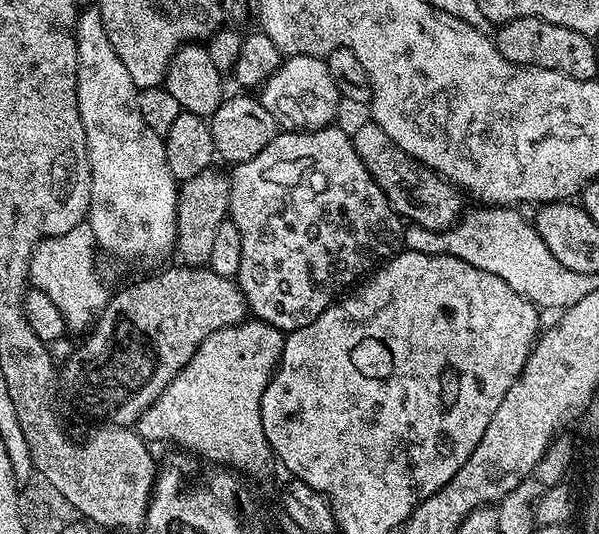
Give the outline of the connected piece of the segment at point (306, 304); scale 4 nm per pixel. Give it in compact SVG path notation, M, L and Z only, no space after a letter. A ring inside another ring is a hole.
M332 124L323 127L322 130L280 132L275 135L268 146L261 148L261 152L257 152L257 156L253 156L253 160L238 163L232 169L235 171L230 171L229 174L231 187L229 188L227 212L229 221L237 224L237 232L241 232L241 264L237 275L239 291L243 293L248 311L258 321L267 322L270 326L275 326L284 332L300 330L305 328L305 324L313 324L313 320L317 320L317 316L321 316L321 312L330 308L332 302L336 301L344 291L354 287L360 279L370 275L376 267L386 262L388 258L395 257L404 249L404 219L400 218L397 211L391 207L385 192L375 183L373 176L365 168L365 164L361 164L361 156L357 156L357 148L351 143L351 134L348 131L338 130L337 127L338 125Z

